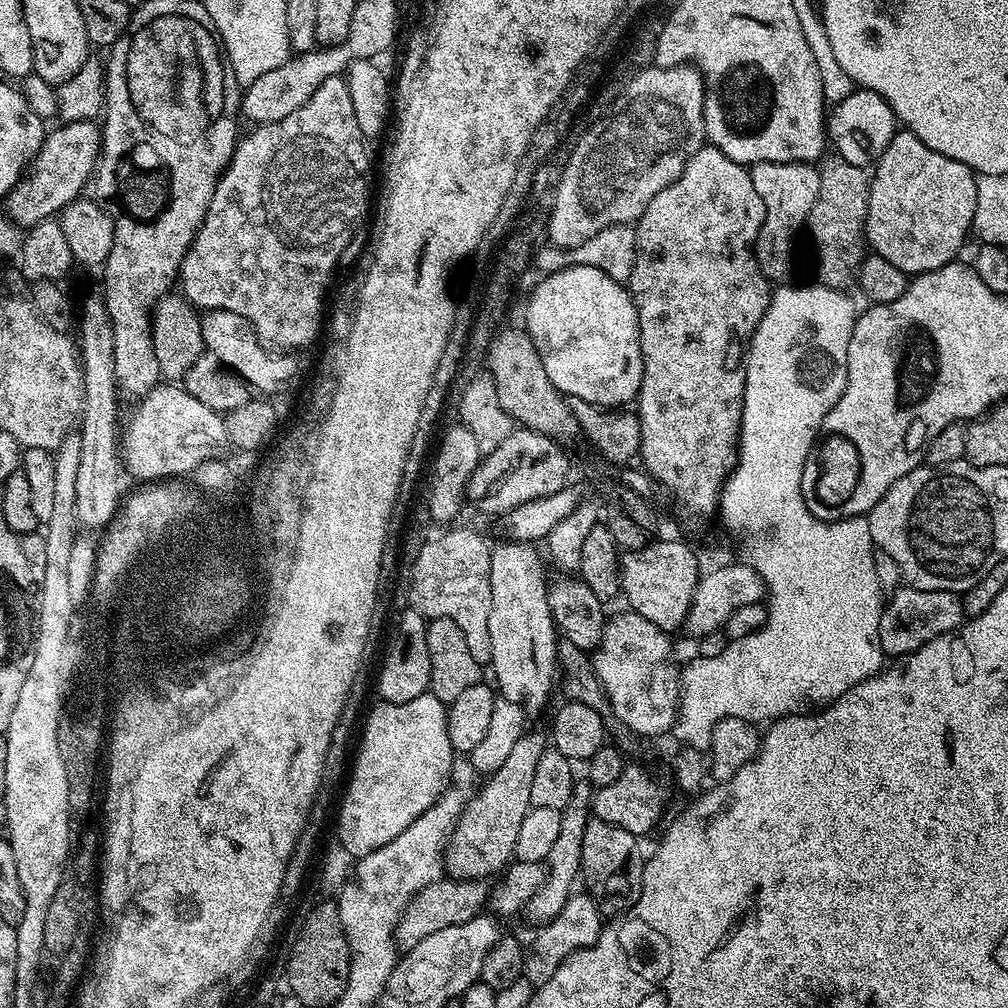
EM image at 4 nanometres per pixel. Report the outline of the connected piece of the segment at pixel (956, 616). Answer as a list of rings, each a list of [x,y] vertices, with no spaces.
[[[903,587],[889,600],[887,597],[878,622],[878,638],[885,657],[888,658],[907,658],[910,653],[916,652],[923,644],[930,643],[934,638],[955,633],[966,620],[964,608],[960,605],[961,597],[957,593]]]

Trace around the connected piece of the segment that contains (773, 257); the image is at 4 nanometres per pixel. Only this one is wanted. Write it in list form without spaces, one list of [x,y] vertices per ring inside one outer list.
[[[799,160],[753,164],[750,171],[754,190],[758,190],[764,203],[764,221],[754,245],[756,265],[769,282],[791,281],[796,268],[796,252],[792,247],[796,244],[796,235],[807,225],[810,210],[818,198],[820,173],[811,163]]]

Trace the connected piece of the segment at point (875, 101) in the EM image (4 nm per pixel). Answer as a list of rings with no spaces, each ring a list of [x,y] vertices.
[[[857,87],[846,98],[842,98],[842,102],[831,105],[826,116],[826,136],[831,147],[832,144],[836,147],[835,155],[863,169],[875,165],[886,146],[890,146],[896,137],[897,131],[898,121],[886,98],[868,88]]]

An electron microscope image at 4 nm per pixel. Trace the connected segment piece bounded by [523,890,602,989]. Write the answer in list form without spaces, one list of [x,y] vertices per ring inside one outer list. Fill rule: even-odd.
[[[584,890],[569,896],[566,906],[562,906],[562,910],[558,910],[555,918],[537,931],[540,933],[533,938],[532,945],[530,943],[527,945],[523,979],[529,980],[533,989],[538,989],[546,982],[550,982],[550,978],[554,978],[554,970],[558,970],[558,966],[562,966],[562,962],[566,962],[570,954],[590,946],[597,940],[601,927],[602,913],[593,896],[588,895]]]

